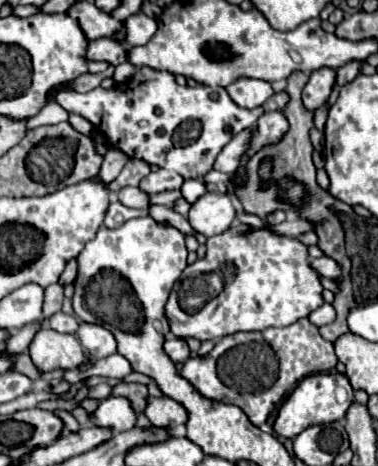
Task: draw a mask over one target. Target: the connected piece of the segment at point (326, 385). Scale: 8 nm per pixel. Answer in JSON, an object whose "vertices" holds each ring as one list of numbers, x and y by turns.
{"vertices":[[313,374,301,380,301,384,289,394,289,398,281,404,279,414,273,424,273,432,279,438,293,440,297,434,301,434,305,428,313,424,329,424,345,416,349,404,353,402,351,398,351,384,345,374]]}

